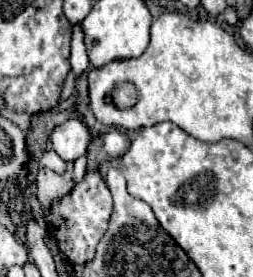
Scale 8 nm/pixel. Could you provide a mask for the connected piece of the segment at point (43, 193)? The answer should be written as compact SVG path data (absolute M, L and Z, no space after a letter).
M39 169L37 173L37 199L39 203L43 205L43 209L49 209L51 203L59 197L59 195L65 195L73 189L73 181L71 179L65 179L63 175L59 173L53 173L53 171L43 171Z

